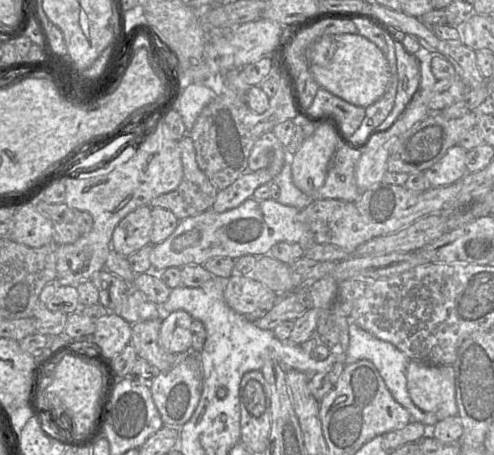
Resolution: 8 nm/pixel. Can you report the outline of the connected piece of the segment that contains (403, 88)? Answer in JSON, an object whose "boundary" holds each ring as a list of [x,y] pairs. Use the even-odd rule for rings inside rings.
{"boundary":[[[393,40],[398,73],[398,88],[395,104],[388,117],[376,128],[376,132],[386,131],[400,117],[415,93],[420,88],[420,63],[416,55],[408,53],[403,44]]]}

